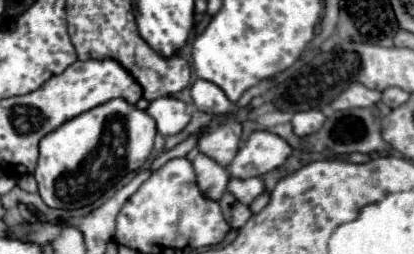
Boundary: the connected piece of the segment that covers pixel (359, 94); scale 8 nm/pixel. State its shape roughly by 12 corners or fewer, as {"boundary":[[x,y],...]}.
{"boundary":[[351,83],[331,103],[335,111],[371,107],[379,91]]}

